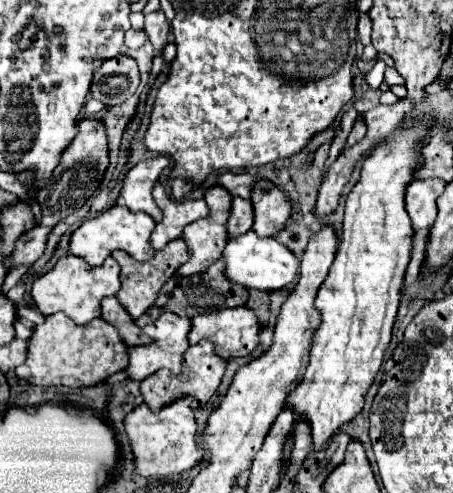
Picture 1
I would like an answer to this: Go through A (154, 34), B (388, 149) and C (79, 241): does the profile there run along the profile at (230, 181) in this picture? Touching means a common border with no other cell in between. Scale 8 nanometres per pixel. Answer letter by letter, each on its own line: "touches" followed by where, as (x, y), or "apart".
A: apart
B: apart
C: apart

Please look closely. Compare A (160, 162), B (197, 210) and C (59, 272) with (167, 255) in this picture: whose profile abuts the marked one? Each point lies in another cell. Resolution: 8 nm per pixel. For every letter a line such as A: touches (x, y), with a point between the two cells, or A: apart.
A: apart
B: touches (167, 243)
C: touches (119, 281)

